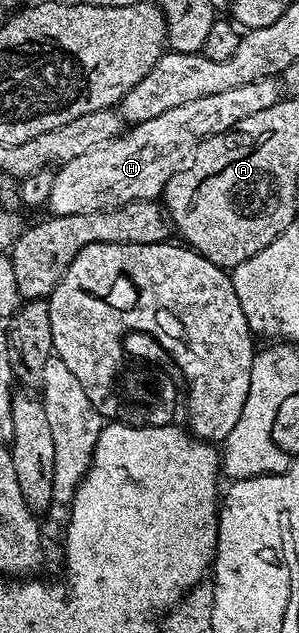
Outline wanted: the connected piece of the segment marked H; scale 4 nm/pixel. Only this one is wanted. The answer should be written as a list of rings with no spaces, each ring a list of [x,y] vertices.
[[[274,79],[258,80],[245,86],[233,86],[233,90],[224,90],[221,94],[209,94],[209,98],[197,98],[197,102],[185,102],[185,106],[165,110],[165,114],[157,114],[157,118],[149,118],[149,122],[128,127],[114,140],[93,146],[85,151],[85,154],[58,165],[46,207],[51,208],[50,211],[56,216],[68,216],[106,212],[109,208],[120,208],[123,204],[131,204],[135,200],[155,200],[162,197],[163,187],[167,185],[171,175],[187,163],[201,141],[219,132],[228,132],[237,126],[237,122],[249,118],[249,114],[269,110],[269,106],[276,104],[280,98],[281,88]]]

